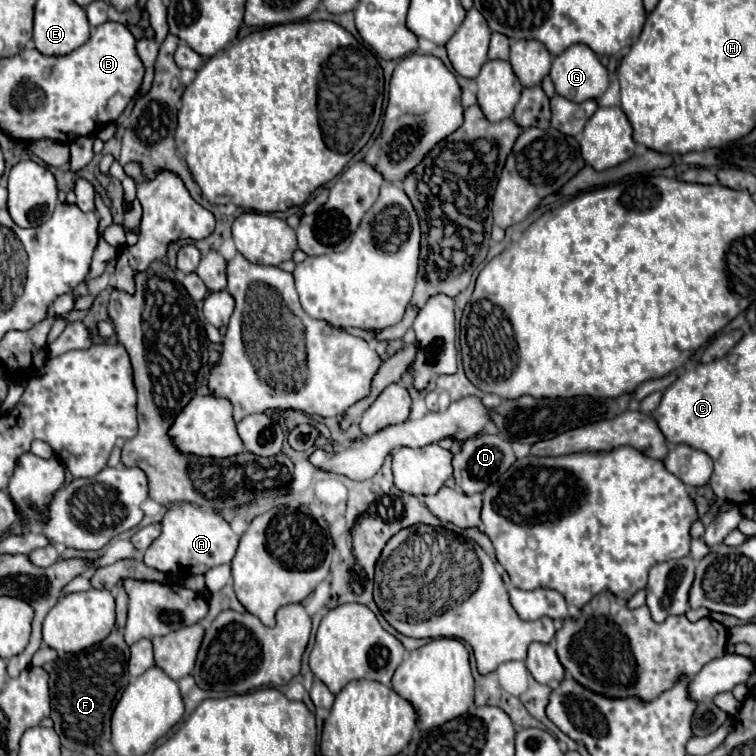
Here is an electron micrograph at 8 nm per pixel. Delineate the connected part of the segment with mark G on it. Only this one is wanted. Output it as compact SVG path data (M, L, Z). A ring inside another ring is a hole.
M580 43L554 57L550 77L556 93L574 103L584 103L588 99L598 101L610 85L606 67L590 47Z

